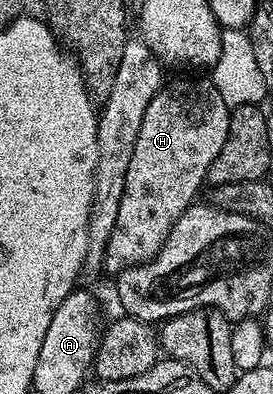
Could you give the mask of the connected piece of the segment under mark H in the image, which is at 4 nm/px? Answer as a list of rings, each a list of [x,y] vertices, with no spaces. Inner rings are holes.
[[[212,79],[173,80],[162,86],[151,98],[147,114],[143,114],[143,126],[139,126],[139,138],[135,138],[135,154],[131,154],[131,166],[127,166],[127,182],[123,186],[123,198],[119,198],[119,214],[115,214],[115,226],[111,238],[107,238],[104,271],[116,274],[136,264],[144,264],[156,256],[167,234],[190,204],[198,199],[201,183],[206,183],[211,162],[219,158],[223,142],[227,142],[227,126],[231,109],[223,102],[223,94],[215,90]]]

